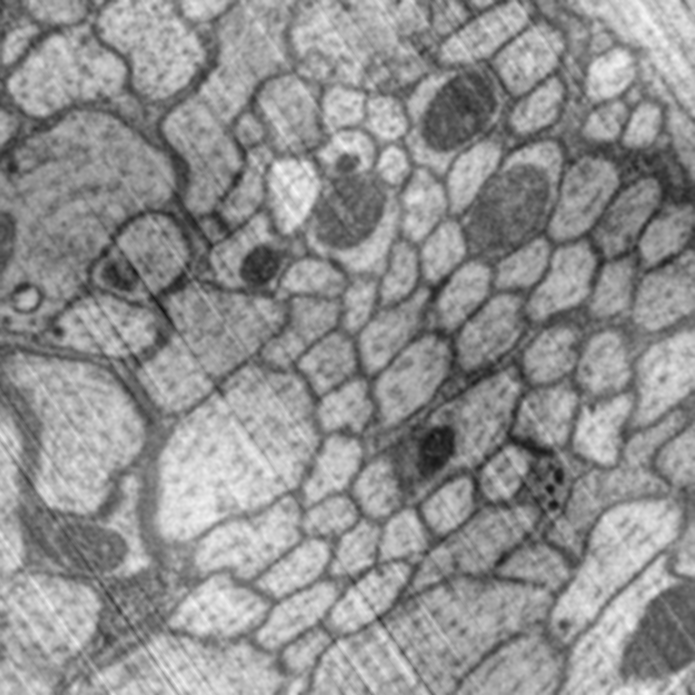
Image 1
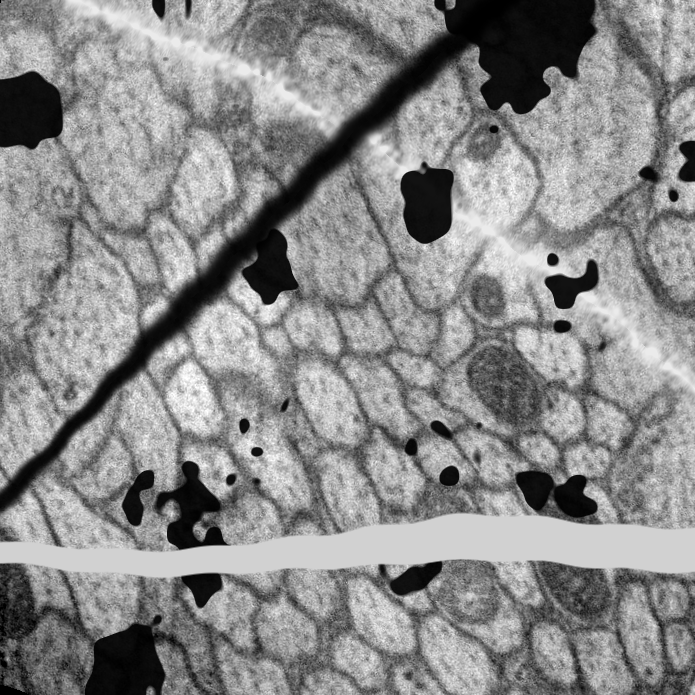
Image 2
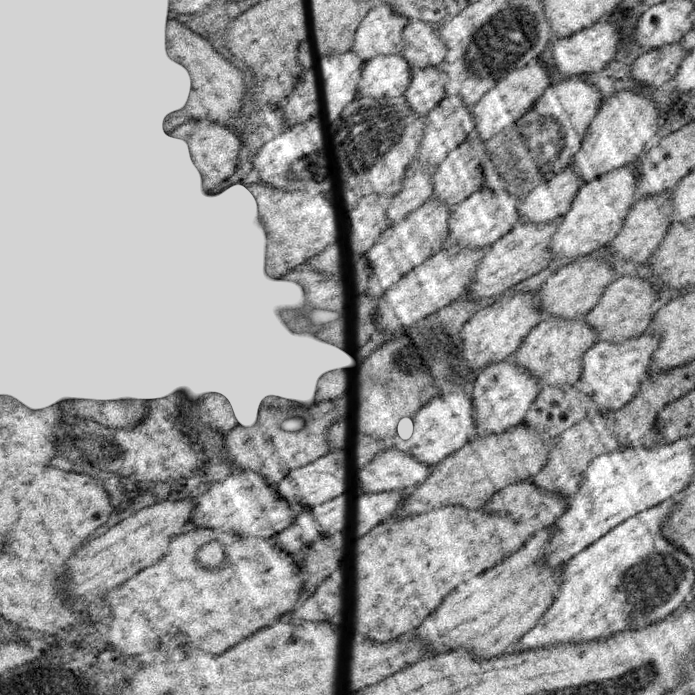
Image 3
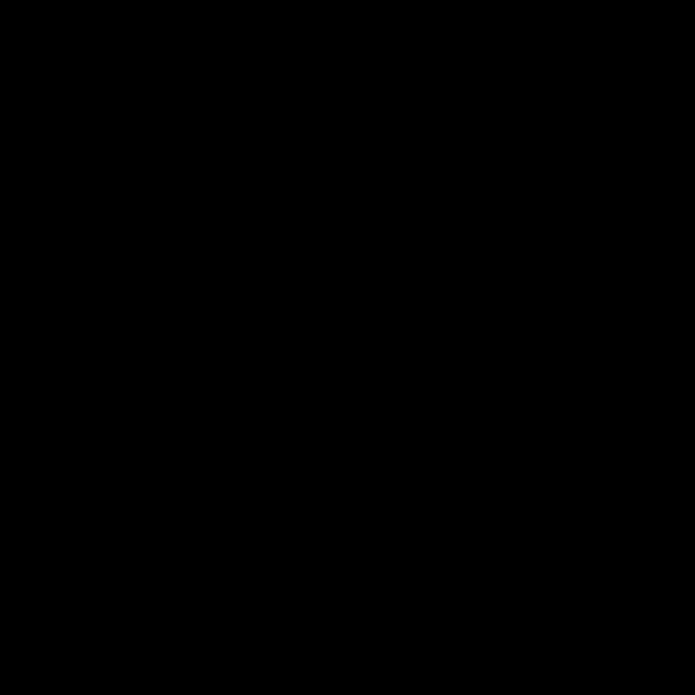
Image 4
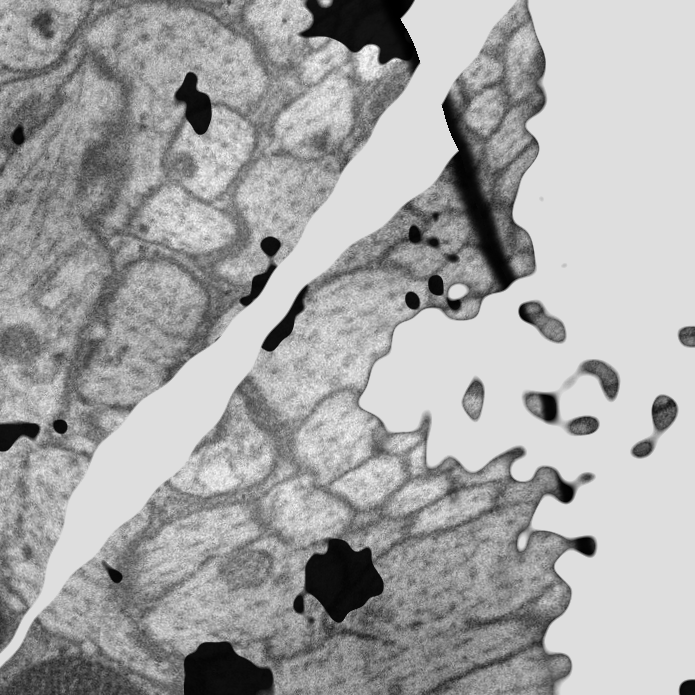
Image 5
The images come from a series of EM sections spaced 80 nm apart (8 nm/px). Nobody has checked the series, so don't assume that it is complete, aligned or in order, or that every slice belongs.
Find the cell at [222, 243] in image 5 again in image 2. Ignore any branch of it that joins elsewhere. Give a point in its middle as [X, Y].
[434, 108]

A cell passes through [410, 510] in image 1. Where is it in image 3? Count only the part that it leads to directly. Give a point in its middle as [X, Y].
[390, 471]

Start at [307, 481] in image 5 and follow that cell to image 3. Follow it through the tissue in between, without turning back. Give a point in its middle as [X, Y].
[245, 505]

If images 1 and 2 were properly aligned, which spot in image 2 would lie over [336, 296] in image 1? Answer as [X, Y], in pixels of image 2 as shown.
[425, 341]

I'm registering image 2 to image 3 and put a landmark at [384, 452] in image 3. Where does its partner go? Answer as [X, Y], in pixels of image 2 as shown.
[183, 353]

